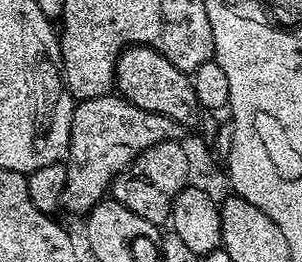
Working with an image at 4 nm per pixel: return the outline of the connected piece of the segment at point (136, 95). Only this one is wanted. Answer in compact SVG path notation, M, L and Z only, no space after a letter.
M130 46L119 56L115 90L131 104L147 112L167 116L186 128L192 128L197 117L202 117L203 114L197 103L192 77L186 71L175 68L171 60L167 60L159 51L152 50L149 46Z

